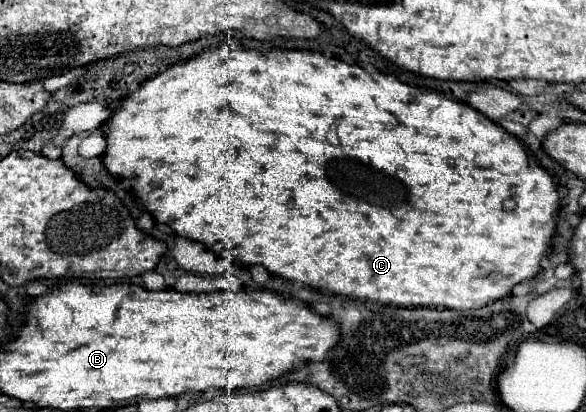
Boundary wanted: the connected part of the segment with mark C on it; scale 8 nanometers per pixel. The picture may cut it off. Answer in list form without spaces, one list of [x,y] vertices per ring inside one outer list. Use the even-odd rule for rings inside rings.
[[[226,37],[218,45],[211,45],[207,49],[203,49],[199,55],[189,57],[185,63],[175,63],[171,67],[167,67],[163,73],[147,79],[131,97],[117,101],[115,105],[109,103],[113,107],[113,115],[107,119],[107,149],[103,153],[103,163],[107,167],[107,171],[111,171],[111,175],[119,175],[119,177],[127,177],[133,179],[133,189],[135,195],[143,201],[143,205],[153,213],[153,217],[159,223],[169,225],[177,235],[187,237],[191,241],[203,243],[209,251],[223,255],[223,257],[237,257],[241,259],[245,265],[263,265],[269,273],[281,275],[285,279],[291,281],[301,281],[307,283],[309,287],[323,287],[329,289],[337,295],[347,295],[351,299],[363,299],[363,301],[377,301],[377,303],[393,303],[399,307],[409,307],[409,305],[419,305],[419,307],[447,307],[447,309],[457,309],[457,311],[465,311],[465,309],[479,309],[483,305],[487,305],[489,301],[497,301],[503,299],[507,295],[511,295],[511,289],[527,279],[537,277],[543,269],[541,269],[541,259],[547,255],[551,239],[557,231],[557,213],[561,209],[561,199],[559,199],[559,187],[557,183],[551,179],[549,173],[531,173],[533,169],[544,169],[537,163],[536,157],[529,153],[528,149],[515,137],[511,135],[507,129],[503,129],[499,123],[491,121],[489,117],[485,117],[483,113],[479,113],[477,109],[473,109],[471,105],[467,105],[465,101],[455,101],[455,99],[447,99],[445,95],[437,93],[437,91],[423,91],[419,87],[411,87],[407,83],[401,83],[395,75],[389,73],[367,73],[363,67],[359,65],[347,65],[345,61],[337,59],[337,57],[325,57],[323,53],[311,53],[311,51],[301,51],[301,49],[281,49],[281,47],[271,47],[271,49],[245,49],[237,39]],[[513,199],[517,203],[517,207],[513,211],[505,211],[503,209],[503,201]]]

